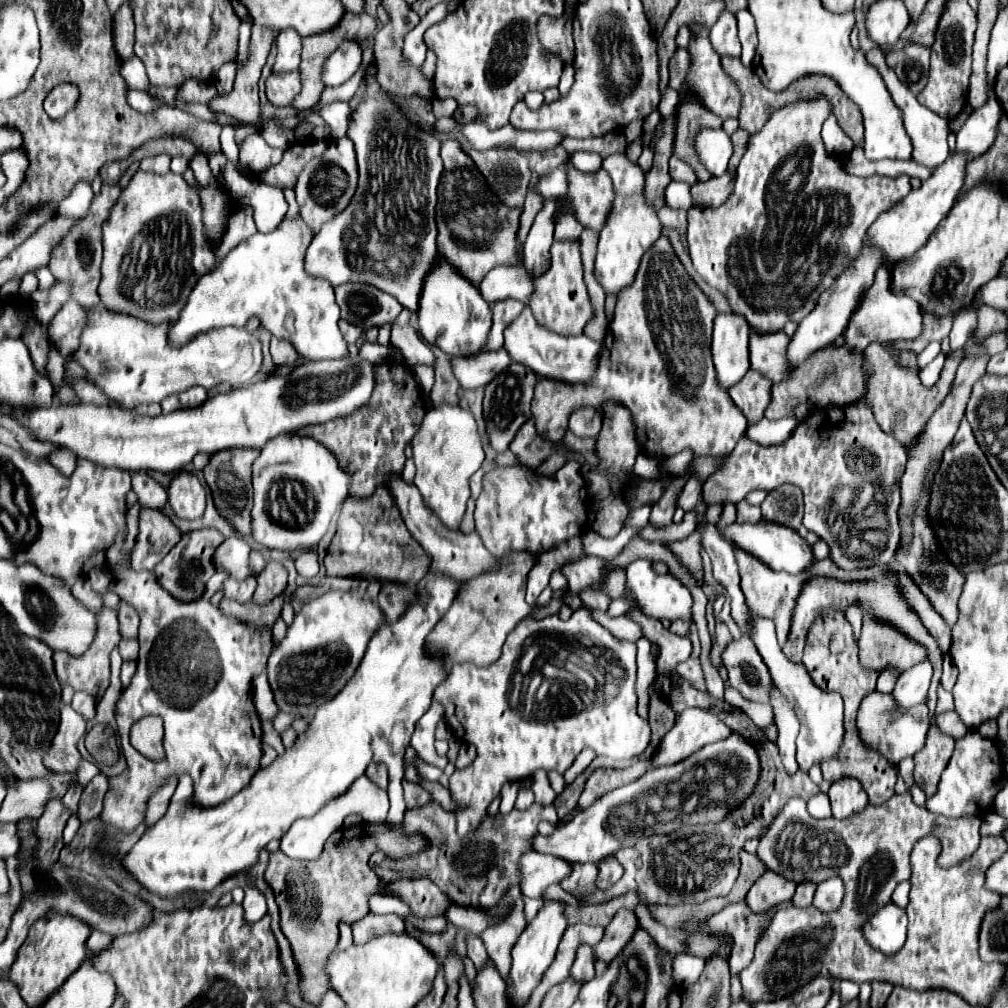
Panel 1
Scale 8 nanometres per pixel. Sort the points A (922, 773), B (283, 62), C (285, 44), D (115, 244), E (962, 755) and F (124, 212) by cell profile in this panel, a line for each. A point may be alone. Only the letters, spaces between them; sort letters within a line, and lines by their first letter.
A
B C
D F
E

